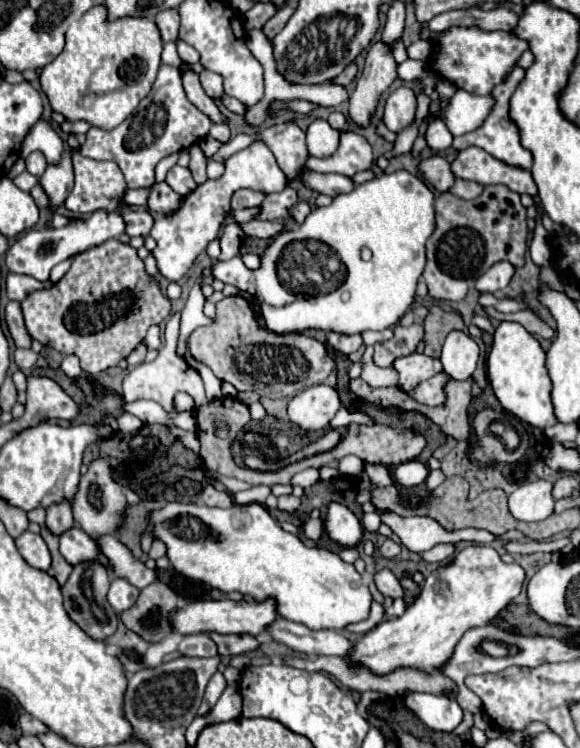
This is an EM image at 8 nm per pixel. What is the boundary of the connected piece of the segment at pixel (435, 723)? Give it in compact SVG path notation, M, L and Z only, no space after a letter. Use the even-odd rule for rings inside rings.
M410 692L404 696L404 704L432 730L452 732L462 720L460 704L446 696Z

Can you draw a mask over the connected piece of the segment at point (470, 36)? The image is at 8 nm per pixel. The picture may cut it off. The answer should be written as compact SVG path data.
M452 26L448 28L448 32L440 32L440 36L432 40L432 56L426 68L460 90L478 96L488 96L492 88L512 72L524 50L528 50L528 42L520 40L518 36L512 36L512 32L484 32L476 26Z

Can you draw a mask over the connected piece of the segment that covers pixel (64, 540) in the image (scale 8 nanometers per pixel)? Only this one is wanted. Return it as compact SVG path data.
M72 526L72 528L68 528L68 532L60 534L60 554L72 566L80 564L80 562L88 562L88 560L100 560L104 566L108 566L106 556L98 550L94 540L90 540L88 534L84 530L80 530L78 526Z

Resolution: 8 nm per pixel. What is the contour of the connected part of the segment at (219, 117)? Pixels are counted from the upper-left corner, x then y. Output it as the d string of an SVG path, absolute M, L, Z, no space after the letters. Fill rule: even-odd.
M188 70L188 72L182 74L182 82L184 82L184 90L186 90L186 94L188 94L188 100L190 100L200 112L204 112L214 124L220 124L220 122L228 124L228 118L218 110L216 102L214 102L210 96L204 94L204 90L202 90L202 86L200 86L200 80L198 80L198 74L194 74L192 70Z

